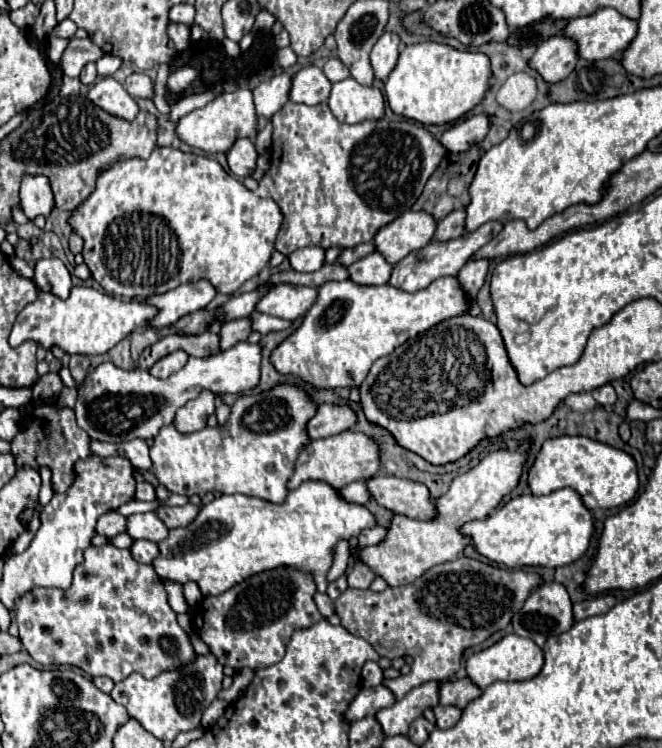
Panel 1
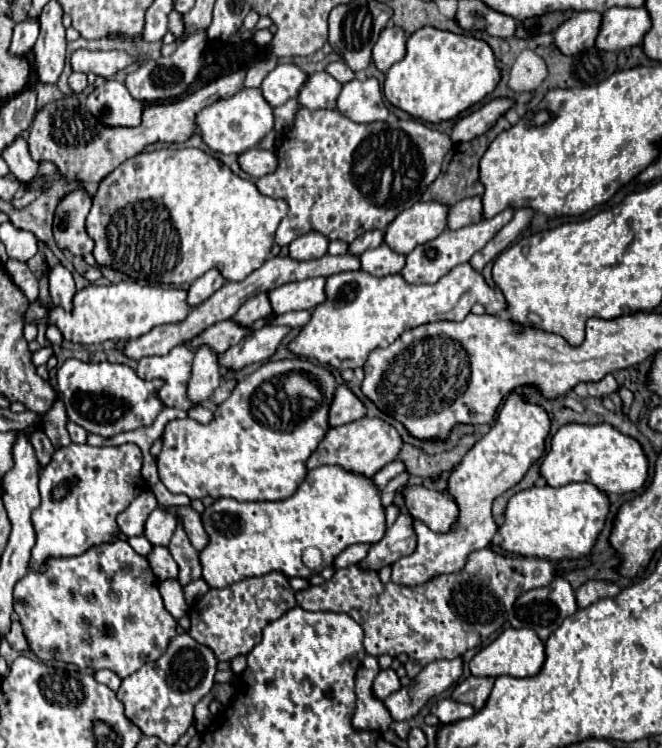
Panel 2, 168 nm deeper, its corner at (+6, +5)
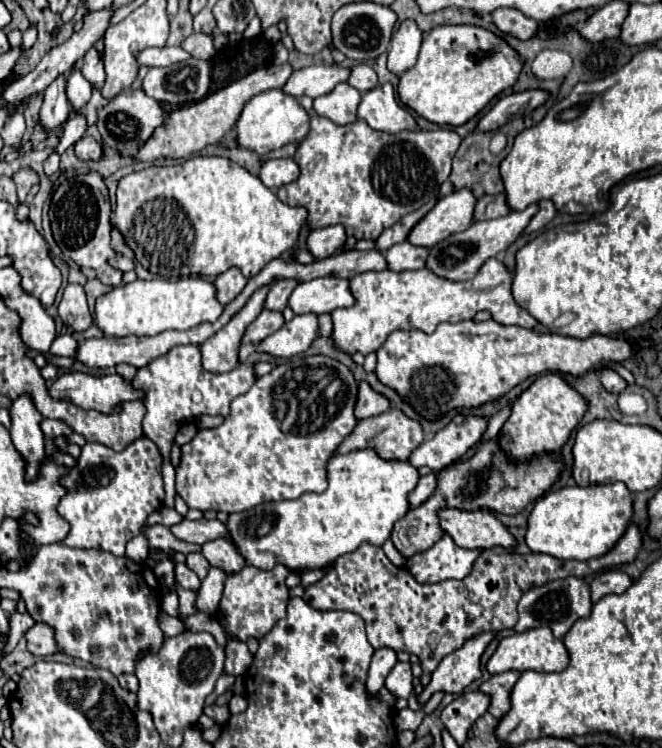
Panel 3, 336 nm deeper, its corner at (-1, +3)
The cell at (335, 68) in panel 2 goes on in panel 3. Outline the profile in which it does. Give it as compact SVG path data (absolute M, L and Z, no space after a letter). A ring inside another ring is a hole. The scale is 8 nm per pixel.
M359 63L359 65L355 65L353 69L351 69L351 77L349 77L349 81L347 81L351 87L355 87L355 89L359 89L361 93L367 93L367 91L371 91L373 87L377 87L377 75L375 75L375 71L373 71L373 67L371 65L365 65L365 63Z

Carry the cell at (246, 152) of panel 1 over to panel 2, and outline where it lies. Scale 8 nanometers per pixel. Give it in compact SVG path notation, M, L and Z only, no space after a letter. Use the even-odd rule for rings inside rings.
M248 149L244 153L238 155L238 165L242 171L246 171L252 177L262 177L268 175L276 169L276 155L272 151L264 151L264 149Z

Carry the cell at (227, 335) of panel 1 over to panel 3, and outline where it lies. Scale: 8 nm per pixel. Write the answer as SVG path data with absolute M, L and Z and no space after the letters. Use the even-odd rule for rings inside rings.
M279 279L273 283L269 295L267 295L267 301L265 301L265 309L271 309L271 311L283 311L287 307L287 299L291 295L291 291L299 285L301 281L299 279Z

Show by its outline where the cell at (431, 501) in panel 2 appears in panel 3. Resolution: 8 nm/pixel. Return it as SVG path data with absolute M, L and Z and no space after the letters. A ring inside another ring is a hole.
M441 511L441 527L459 547L467 549L493 549L503 547L515 551L517 541L509 529L487 511Z

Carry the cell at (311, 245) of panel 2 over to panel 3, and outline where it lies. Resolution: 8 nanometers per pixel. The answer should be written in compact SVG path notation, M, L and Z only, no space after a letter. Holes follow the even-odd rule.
M341 225L323 227L323 229L311 231L311 235L307 239L307 247L313 253L313 257L325 259L325 257L333 255L339 247L343 247L345 239L347 239L345 227L341 227Z

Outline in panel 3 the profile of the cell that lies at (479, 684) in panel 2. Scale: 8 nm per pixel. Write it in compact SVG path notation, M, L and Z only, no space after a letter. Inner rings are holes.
M505 671L499 675L493 675L489 681L485 681L481 685L481 691L485 691L487 695L491 695L491 705L489 705L489 713L495 715L497 719L503 717L509 709L511 709L511 691L513 685L517 683L517 679L521 677L519 671Z

